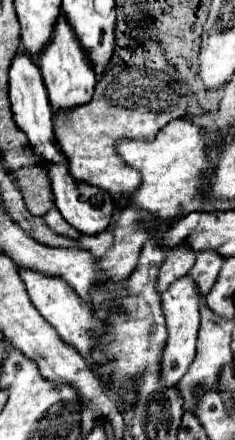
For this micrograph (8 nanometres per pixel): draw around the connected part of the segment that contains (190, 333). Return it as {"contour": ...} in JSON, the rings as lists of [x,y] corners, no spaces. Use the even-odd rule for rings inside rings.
{"contour":[[[189,275],[175,281],[165,293],[161,293],[161,307],[163,307],[163,317],[167,321],[167,333],[169,333],[167,345],[161,357],[161,383],[163,387],[175,387],[179,379],[187,373],[191,361],[195,359],[195,341],[197,341],[197,329],[199,329],[201,299]]]}

